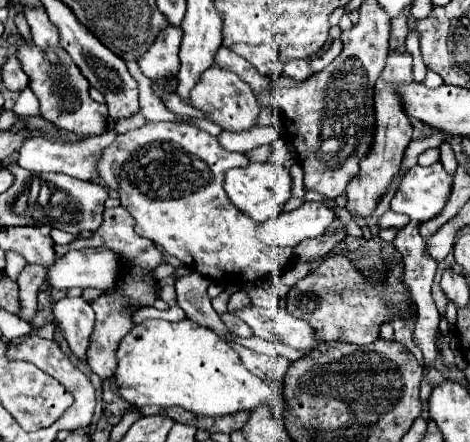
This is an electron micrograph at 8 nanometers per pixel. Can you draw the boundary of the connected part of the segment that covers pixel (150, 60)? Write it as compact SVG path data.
M168 25L158 39L154 39L152 47L138 59L138 65L142 73L150 79L176 79L180 59L178 59L178 49L182 41L182 29Z

